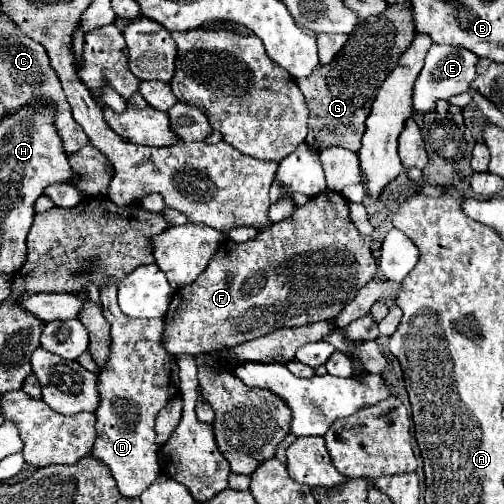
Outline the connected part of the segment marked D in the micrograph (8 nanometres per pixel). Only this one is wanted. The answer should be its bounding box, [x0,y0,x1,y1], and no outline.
[92,284,180,498]

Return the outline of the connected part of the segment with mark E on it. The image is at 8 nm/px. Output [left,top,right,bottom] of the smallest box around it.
[412,44,478,116]

